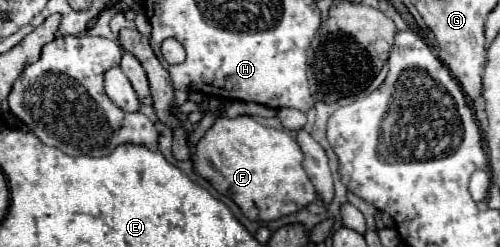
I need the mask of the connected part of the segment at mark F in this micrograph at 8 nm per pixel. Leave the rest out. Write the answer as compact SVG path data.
M219 116L197 142L191 156L193 170L211 182L219 194L229 196L249 220L257 222L293 214L315 200L315 186L307 178L301 162L303 152L294 134L285 129L276 116Z

